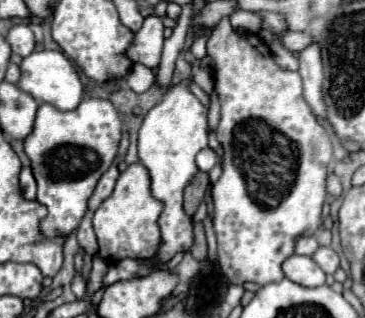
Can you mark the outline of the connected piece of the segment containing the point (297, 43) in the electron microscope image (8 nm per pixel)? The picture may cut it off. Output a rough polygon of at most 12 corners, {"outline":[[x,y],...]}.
{"outline":[[309,33],[283,35],[283,47],[291,53],[299,53],[315,39]]}

